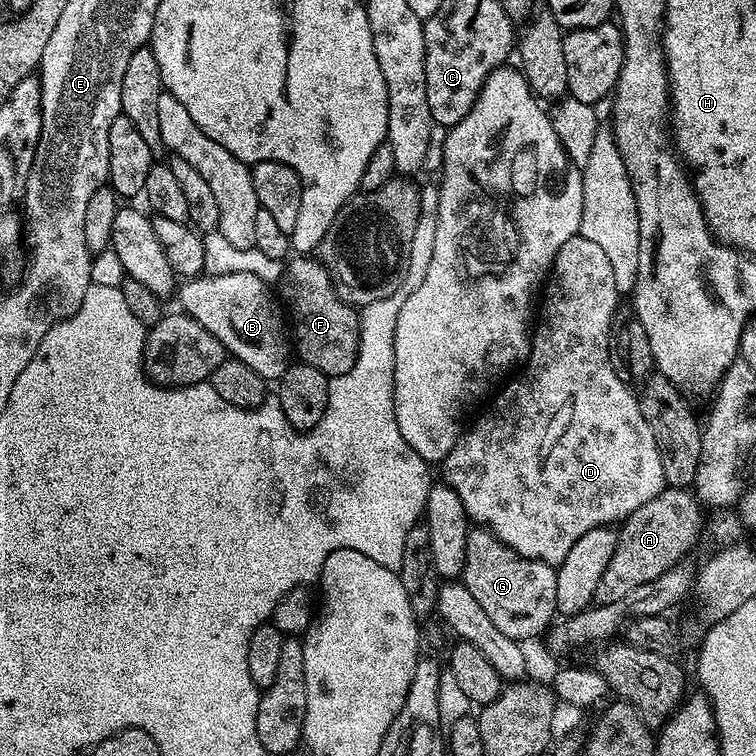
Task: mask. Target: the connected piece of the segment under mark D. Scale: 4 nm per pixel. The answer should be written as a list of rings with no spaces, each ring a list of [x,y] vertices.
[[[577,234],[574,238],[570,238],[562,246],[562,250],[558,250],[552,263],[551,273],[543,285],[542,299],[538,304],[538,319],[535,321],[532,334],[532,353],[519,373],[521,376],[517,375],[515,378],[509,379],[495,393],[496,401],[477,418],[476,425],[469,432],[467,429],[461,435],[454,450],[450,450],[450,454],[442,461],[443,483],[450,485],[458,494],[458,498],[462,498],[462,506],[466,506],[469,521],[493,532],[497,540],[501,540],[503,544],[510,546],[518,554],[531,560],[540,560],[543,564],[559,566],[562,558],[566,558],[566,554],[570,554],[570,546],[574,546],[574,542],[578,542],[578,538],[582,538],[582,534],[586,534],[586,530],[619,525],[627,520],[630,514],[634,514],[634,510],[638,510],[638,506],[646,506],[646,502],[650,502],[650,498],[658,498],[658,494],[663,492],[666,487],[658,442],[654,442],[654,430],[650,430],[650,426],[642,414],[637,393],[625,384],[622,378],[618,378],[618,374],[610,362],[608,346],[612,338],[612,325],[618,316],[616,303],[619,300],[622,300],[622,293],[614,286],[614,270],[603,250],[585,236]]]

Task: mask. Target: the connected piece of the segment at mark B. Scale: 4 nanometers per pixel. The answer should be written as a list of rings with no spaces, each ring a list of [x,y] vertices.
[[[201,274],[179,285],[178,297],[185,313],[193,316],[218,342],[233,360],[246,362],[254,374],[266,382],[279,381],[290,363],[290,336],[281,305],[269,285],[254,274]]]

